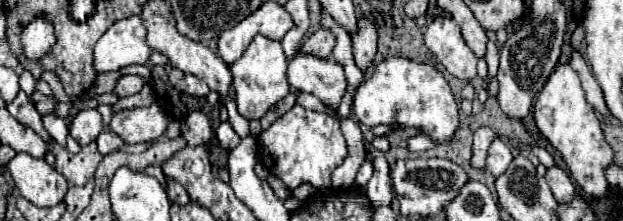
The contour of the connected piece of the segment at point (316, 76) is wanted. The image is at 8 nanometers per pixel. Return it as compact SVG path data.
M302 50L288 60L288 82L300 92L318 96L332 108L338 108L346 90L344 68L336 60L324 60L314 54L304 54Z

